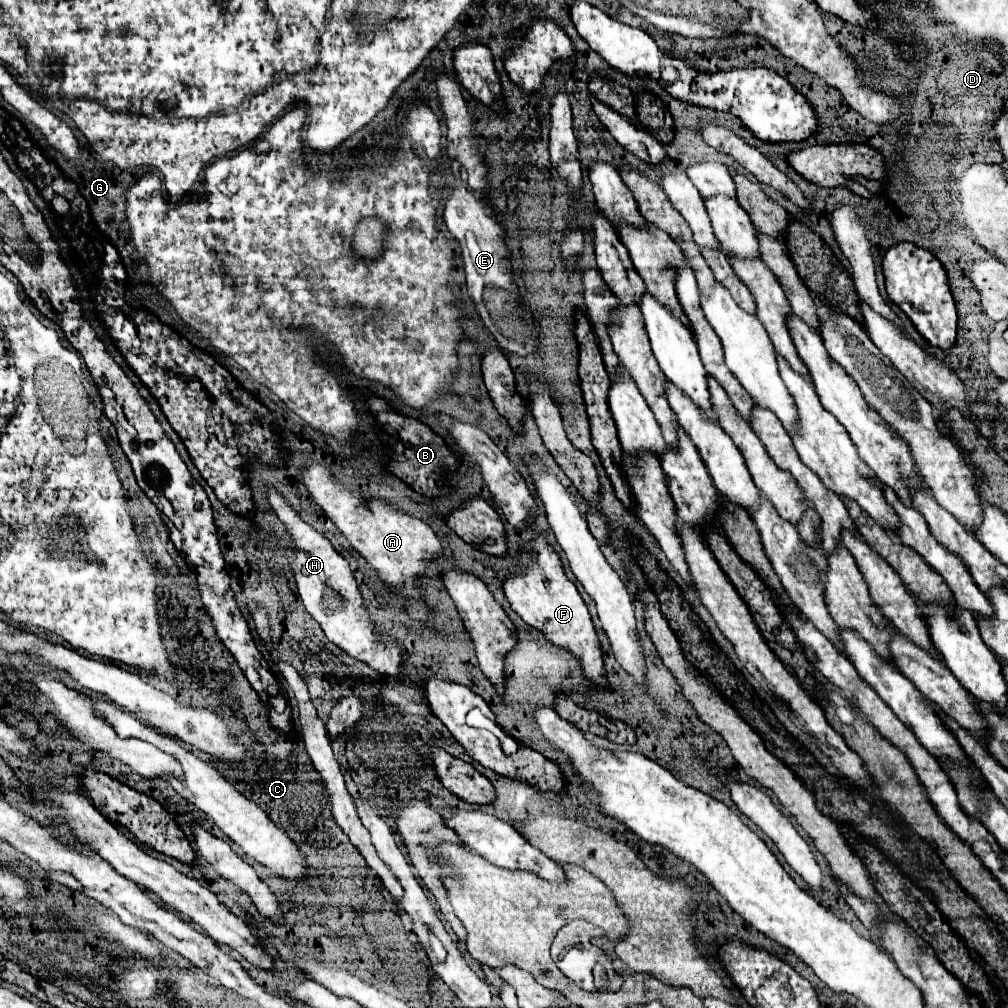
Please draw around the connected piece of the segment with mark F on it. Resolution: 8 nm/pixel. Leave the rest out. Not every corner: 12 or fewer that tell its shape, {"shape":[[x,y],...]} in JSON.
{"shape":[[546,533],[518,551],[510,607],[604,685],[590,613]]}

